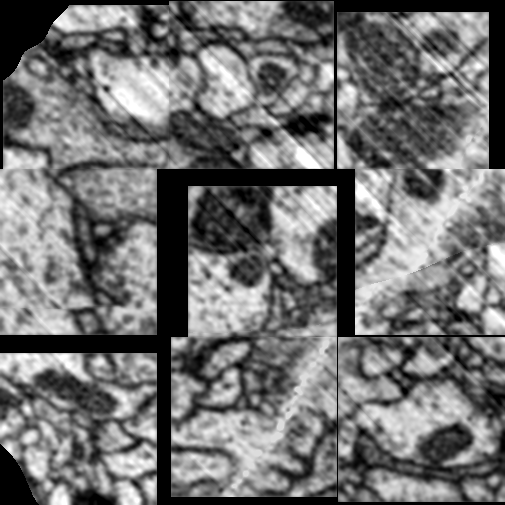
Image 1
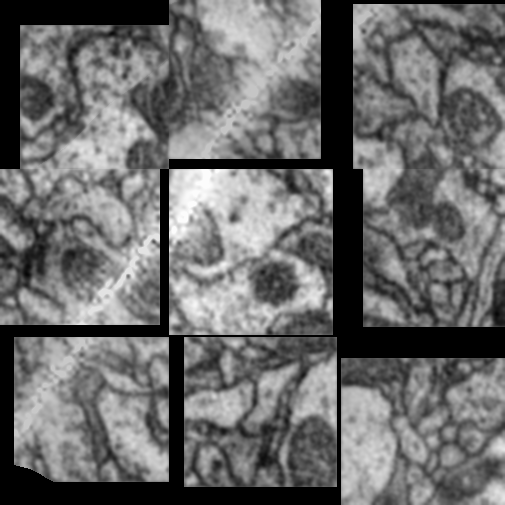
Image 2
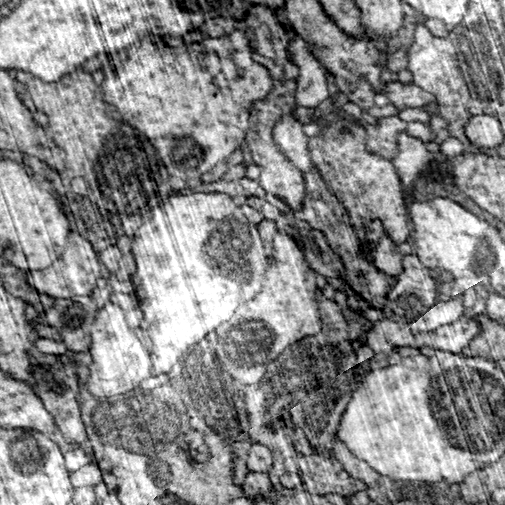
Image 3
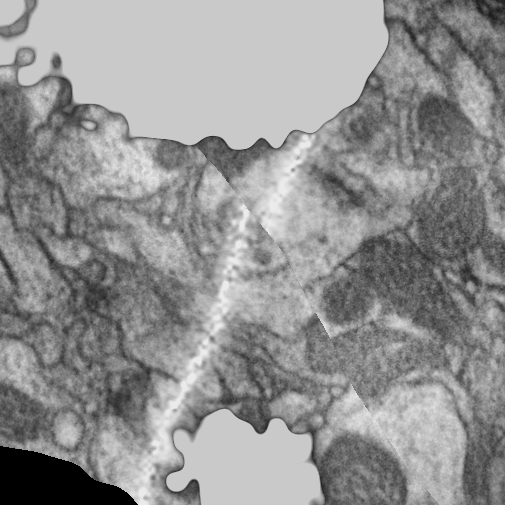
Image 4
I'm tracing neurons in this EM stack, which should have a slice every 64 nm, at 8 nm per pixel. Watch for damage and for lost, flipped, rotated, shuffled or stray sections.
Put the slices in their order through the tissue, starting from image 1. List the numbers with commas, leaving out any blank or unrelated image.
1, 4, 3, 2

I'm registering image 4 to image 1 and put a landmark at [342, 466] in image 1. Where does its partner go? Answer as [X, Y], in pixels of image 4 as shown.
[102, 393]

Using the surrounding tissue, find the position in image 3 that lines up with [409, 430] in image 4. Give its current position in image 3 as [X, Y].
[395, 416]

